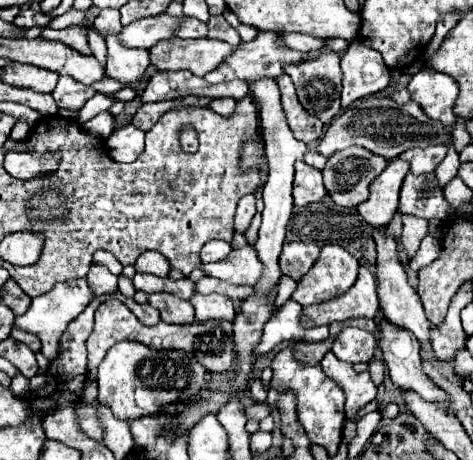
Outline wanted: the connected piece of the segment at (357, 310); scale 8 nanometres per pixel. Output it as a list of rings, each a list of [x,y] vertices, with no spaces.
[[[361,266],[357,282],[345,294],[323,304],[303,306],[301,324],[305,328],[311,328],[311,326],[323,326],[357,316],[375,318],[377,312],[379,312],[379,300],[377,300],[375,276],[369,272],[369,268]]]

